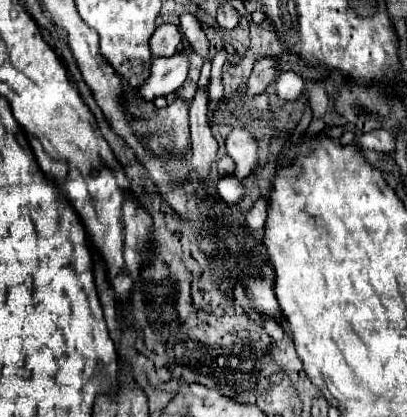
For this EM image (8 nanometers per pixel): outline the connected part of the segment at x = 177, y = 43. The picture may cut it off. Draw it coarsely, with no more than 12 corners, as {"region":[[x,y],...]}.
{"region":[[171,22],[157,26],[153,56],[179,54],[183,36]]}

